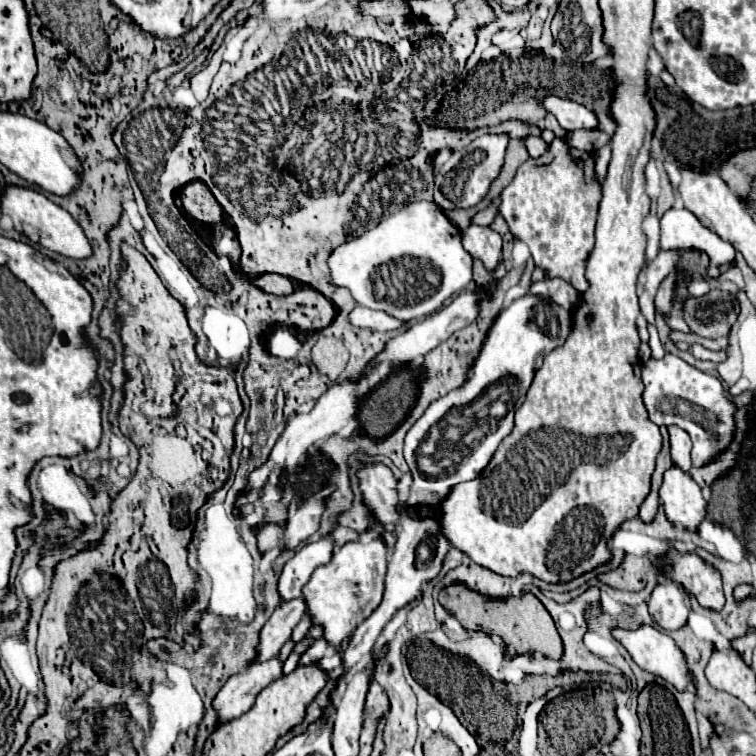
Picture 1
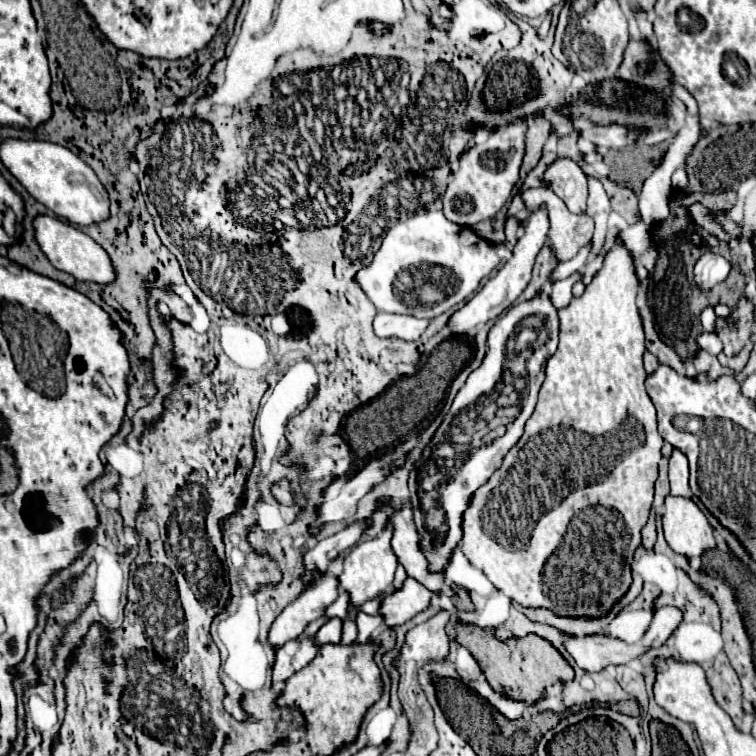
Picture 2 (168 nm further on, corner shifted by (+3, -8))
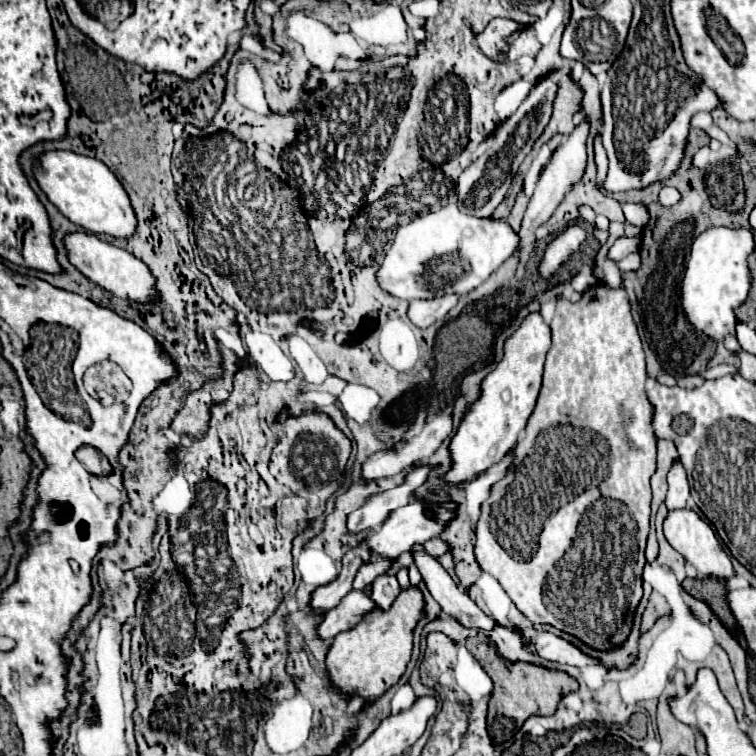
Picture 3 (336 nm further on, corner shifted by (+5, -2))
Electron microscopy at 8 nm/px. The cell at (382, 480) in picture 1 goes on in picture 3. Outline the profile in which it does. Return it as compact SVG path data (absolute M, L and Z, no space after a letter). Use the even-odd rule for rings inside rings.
M414 544L410 550L414 564L418 572L422 574L422 580L432 594L432 598L440 604L440 608L448 614L458 618L464 626L472 628L484 628L492 630L494 620L486 616L466 592L458 590L458 584L450 578L450 574L444 570L444 566L438 562L438 558L430 556L422 544Z

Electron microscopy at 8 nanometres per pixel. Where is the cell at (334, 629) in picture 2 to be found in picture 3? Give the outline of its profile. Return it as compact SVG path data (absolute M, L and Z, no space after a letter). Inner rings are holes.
M378 576L372 584L372 602L376 604L376 610L386 610L392 606L396 596L400 594L400 584L396 576Z

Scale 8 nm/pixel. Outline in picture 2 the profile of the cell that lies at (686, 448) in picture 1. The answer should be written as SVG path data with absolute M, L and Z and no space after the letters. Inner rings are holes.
M674 450L668 466L668 476L670 476L670 488L672 496L684 496L692 498L692 492L688 488L688 460L680 450Z

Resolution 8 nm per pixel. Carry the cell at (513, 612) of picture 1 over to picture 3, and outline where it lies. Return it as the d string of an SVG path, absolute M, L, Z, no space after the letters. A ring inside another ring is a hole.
M474 636L466 638L466 648L476 656L476 660L480 660L484 664L482 668L488 672L488 676L494 682L494 692L492 692L492 698L488 704L488 732L498 742L512 738L512 734L522 726L522 720L526 720L526 716L554 714L562 694L578 690L578 682L570 674L566 674L562 670L550 670L550 668L532 664L532 662L506 664L506 660L496 652L496 648L492 644L480 642Z

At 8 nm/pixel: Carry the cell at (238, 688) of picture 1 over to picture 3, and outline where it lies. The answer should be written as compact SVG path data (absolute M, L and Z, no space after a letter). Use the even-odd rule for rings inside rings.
M352 590L336 608L324 614L320 624L316 626L316 634L320 640L324 640L324 644L330 644L330 640L338 632L352 628L354 624L358 624L358 620L362 620L362 616L366 616L366 612L372 610L374 610L374 602L364 592Z

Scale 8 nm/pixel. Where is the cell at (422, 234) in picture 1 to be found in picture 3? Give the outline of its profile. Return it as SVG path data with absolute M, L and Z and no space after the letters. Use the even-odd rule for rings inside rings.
M456 204L422 212L396 228L390 252L376 272L384 292L402 300L430 300L446 294L462 296L480 286L508 256L516 252L518 234L506 220L476 218L458 212Z

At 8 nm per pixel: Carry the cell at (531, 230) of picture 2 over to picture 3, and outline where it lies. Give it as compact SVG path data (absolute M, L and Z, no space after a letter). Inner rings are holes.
M580 122L574 128L574 132L570 134L570 138L552 154L552 160L546 164L544 172L540 174L540 180L536 184L532 198L530 198L528 210L524 214L524 220L522 220L522 226L520 226L520 232L518 232L518 236L520 236L518 250L524 250L526 244L534 244L536 230L552 216L552 212L558 208L558 204L562 202L564 194L572 188L572 184L580 180L584 166L586 166L586 136L588 136L588 122Z

